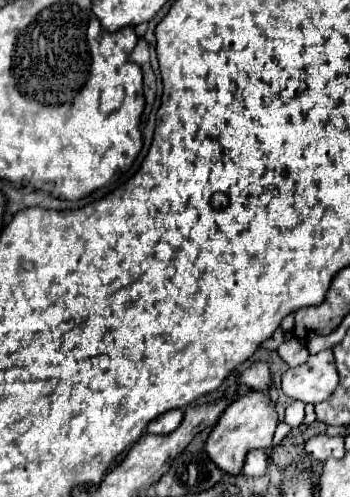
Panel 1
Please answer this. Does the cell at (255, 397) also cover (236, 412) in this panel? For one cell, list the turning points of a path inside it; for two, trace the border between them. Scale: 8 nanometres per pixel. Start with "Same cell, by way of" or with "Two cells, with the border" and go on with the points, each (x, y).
Same cell, by way of (236, 410)

